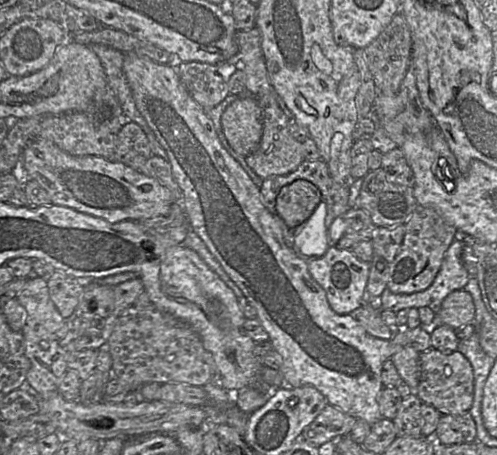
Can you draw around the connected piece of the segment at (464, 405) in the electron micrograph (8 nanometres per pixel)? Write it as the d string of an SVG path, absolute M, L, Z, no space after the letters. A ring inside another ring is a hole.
M429 349L420 353L420 375L415 394L423 404L433 406L441 415L462 415L474 399L474 373L471 363L459 351Z

